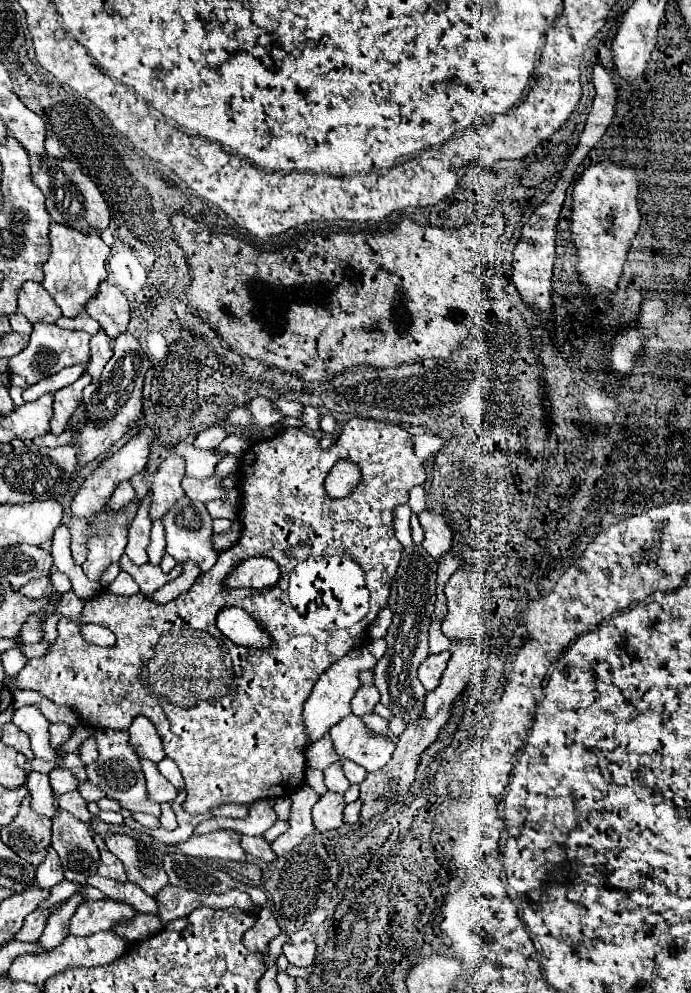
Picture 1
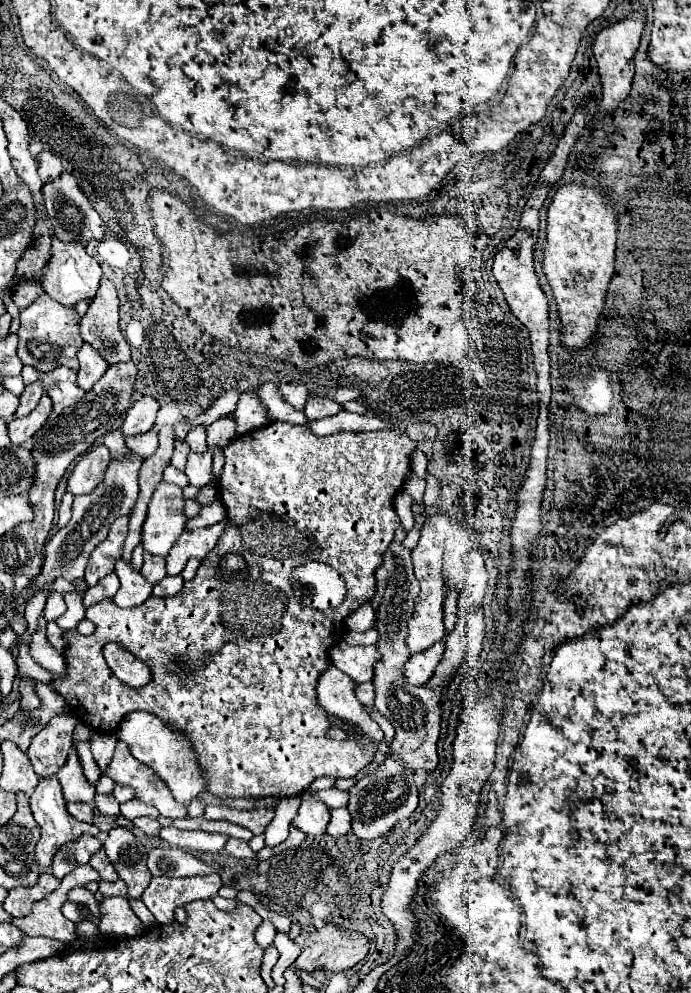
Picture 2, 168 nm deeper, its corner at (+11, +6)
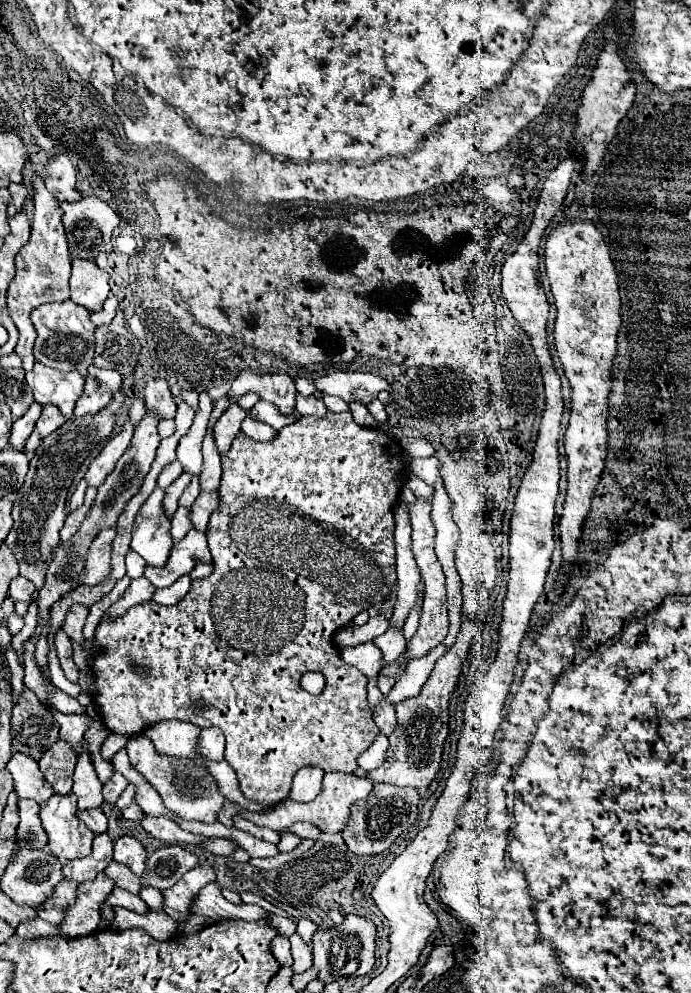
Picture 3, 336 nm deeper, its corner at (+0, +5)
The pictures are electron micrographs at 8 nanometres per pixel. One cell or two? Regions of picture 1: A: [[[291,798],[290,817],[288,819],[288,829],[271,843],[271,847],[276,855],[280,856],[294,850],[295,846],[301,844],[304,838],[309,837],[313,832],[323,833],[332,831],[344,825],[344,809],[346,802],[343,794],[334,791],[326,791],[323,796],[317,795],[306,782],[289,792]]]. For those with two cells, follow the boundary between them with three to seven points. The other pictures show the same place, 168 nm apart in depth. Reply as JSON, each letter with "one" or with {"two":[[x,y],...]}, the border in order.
{"A":{"two":[[320,796],[311,808],[312,823],[316,830]]}}

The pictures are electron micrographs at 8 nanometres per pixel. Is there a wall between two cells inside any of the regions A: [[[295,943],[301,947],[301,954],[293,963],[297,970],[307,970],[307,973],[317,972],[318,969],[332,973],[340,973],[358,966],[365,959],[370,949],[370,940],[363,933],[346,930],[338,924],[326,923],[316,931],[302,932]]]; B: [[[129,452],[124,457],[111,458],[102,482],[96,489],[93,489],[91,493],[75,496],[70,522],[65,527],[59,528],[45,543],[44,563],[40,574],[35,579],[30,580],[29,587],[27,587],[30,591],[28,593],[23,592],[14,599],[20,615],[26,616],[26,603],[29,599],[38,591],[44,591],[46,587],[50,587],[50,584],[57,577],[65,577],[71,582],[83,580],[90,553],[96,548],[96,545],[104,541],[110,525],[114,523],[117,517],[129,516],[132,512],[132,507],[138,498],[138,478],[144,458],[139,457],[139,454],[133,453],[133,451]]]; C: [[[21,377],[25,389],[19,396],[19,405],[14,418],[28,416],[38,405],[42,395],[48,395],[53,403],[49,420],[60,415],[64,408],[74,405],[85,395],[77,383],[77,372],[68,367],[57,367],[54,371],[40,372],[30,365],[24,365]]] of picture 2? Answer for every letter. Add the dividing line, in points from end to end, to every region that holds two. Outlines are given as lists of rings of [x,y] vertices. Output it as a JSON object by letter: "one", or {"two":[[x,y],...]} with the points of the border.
{"A":"one","B":"one","C":{"two":[[25,385],[38,381],[45,394]]}}

